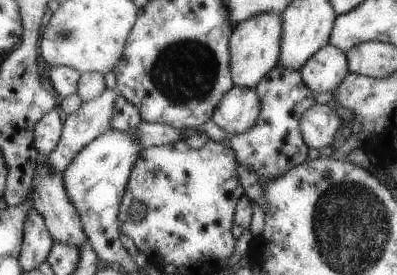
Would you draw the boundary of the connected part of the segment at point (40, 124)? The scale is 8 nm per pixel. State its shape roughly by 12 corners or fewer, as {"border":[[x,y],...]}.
{"border":[[53,108],[37,120],[33,147],[46,158],[57,145],[61,117]]}

